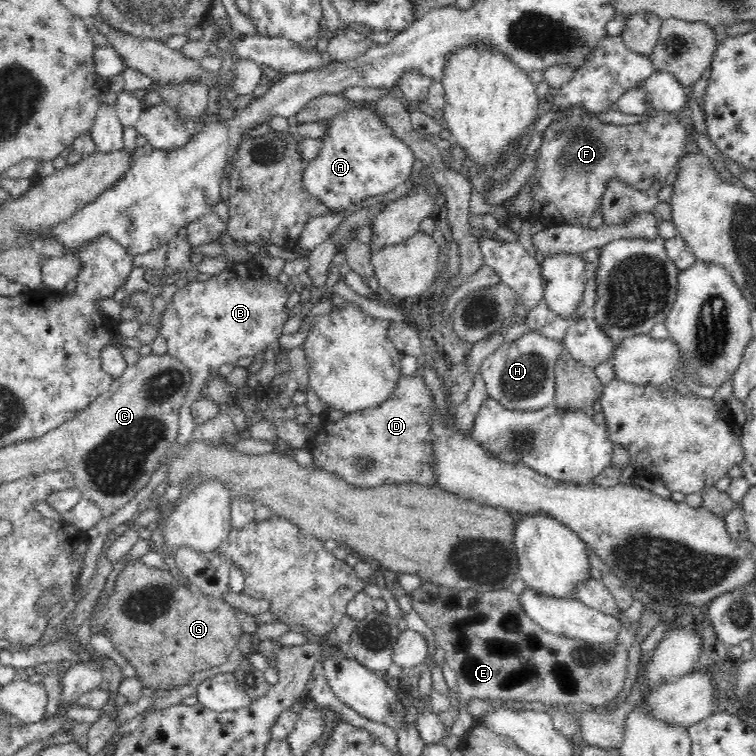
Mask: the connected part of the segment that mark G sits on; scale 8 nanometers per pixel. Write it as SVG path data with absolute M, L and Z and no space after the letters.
M139 558L135 559L124 566L114 582L114 588L102 602L102 608L90 618L91 629L100 630L111 638L115 650L136 668L136 678L143 686L171 690L188 684L195 672L224 664L244 634L236 616L237 608L222 598L192 591L184 581L171 575L171 571L146 566Z

